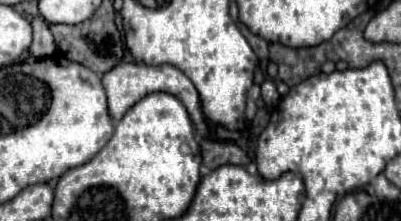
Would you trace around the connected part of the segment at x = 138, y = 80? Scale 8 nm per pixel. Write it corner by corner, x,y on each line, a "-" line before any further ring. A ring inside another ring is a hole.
119,64
115,66
111,72
107,72
103,76
103,86
105,86
105,92
107,92
107,102
109,102
109,114
113,118
113,124
117,126
121,122
121,116
137,102
141,100
143,96
151,94
151,92
169,92
173,96
177,96
191,120
193,120
193,126
195,130
201,134
201,136
209,136
211,134
211,126
207,124
205,120
205,114
203,114
203,108
201,108
201,98
199,98
199,92
195,90
193,82
175,66
169,66
169,64
163,64
163,66
147,66
147,64

